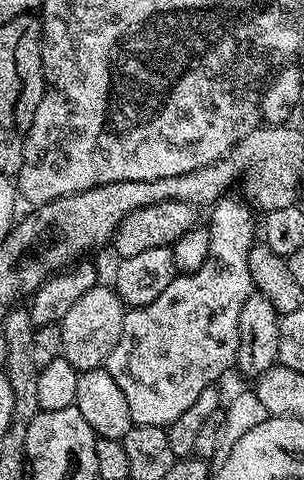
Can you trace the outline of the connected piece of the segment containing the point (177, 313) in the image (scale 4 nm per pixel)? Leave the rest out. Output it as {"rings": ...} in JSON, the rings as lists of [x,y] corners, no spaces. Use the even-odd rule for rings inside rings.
{"rings":[[[230,198],[219,199],[209,212],[208,261],[204,261],[204,265],[192,273],[175,275],[172,285],[168,285],[168,289],[164,289],[156,301],[143,307],[129,308],[120,329],[120,341],[116,341],[105,361],[104,368],[112,375],[128,401],[134,425],[169,428],[176,417],[180,417],[180,413],[184,413],[184,409],[188,409],[188,405],[192,405],[192,401],[204,393],[204,389],[215,386],[219,382],[217,379],[234,367],[240,309],[244,309],[244,301],[248,301],[254,291],[252,273],[248,269],[248,253],[256,242],[256,219],[254,223],[255,212],[245,198]]]}

